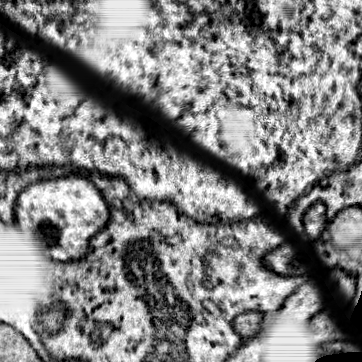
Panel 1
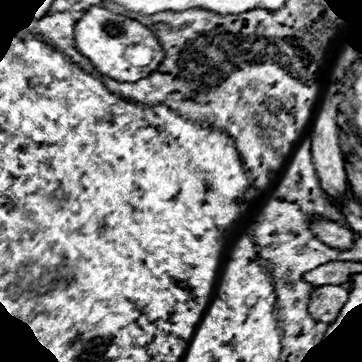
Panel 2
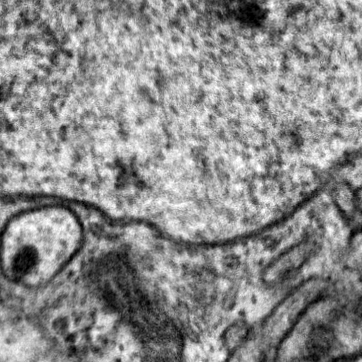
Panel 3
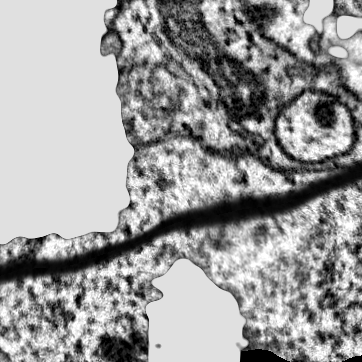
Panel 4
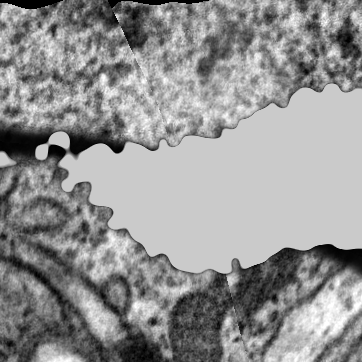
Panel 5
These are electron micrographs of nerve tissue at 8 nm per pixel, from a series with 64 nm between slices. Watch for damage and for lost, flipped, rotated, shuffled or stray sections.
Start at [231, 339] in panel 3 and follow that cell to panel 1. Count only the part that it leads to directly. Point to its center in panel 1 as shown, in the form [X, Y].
[248, 325]

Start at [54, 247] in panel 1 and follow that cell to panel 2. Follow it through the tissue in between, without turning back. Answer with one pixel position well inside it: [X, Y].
[102, 36]

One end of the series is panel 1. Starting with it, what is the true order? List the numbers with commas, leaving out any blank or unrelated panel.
1, 3, 4, 5, 2

